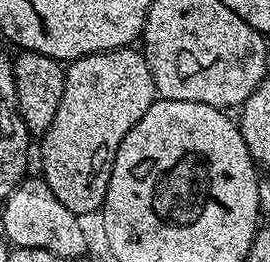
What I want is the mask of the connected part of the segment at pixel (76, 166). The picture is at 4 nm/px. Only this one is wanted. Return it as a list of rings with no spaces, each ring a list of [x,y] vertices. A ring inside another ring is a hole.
[[[134,47],[81,57],[69,62],[64,72],[64,91],[60,95],[60,107],[56,107],[56,119],[52,119],[48,131],[40,137],[40,177],[60,203],[79,215],[101,210],[116,151],[124,143],[124,135],[152,107],[156,94],[146,58]]]

